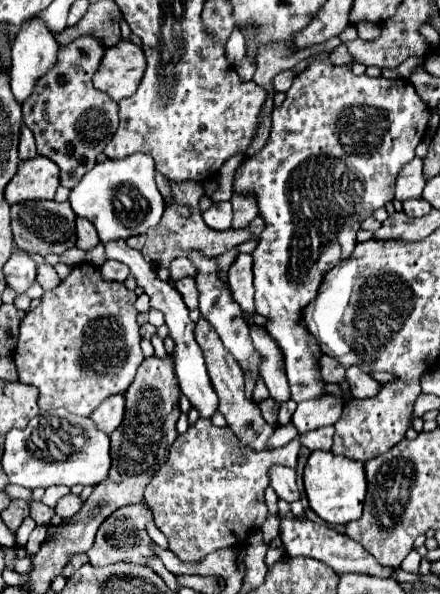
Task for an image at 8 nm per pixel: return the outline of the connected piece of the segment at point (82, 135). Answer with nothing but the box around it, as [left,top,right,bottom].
[22,35,118,189]

